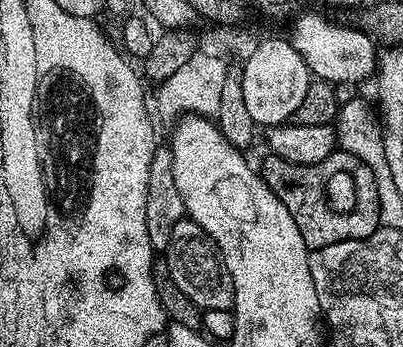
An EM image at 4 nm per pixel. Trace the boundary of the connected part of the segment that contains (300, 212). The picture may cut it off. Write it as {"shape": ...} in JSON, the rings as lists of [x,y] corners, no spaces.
{"shape":[[[341,149],[335,150],[333,155],[316,165],[296,165],[271,153],[266,157],[260,166],[262,180],[272,193],[276,193],[276,197],[280,197],[280,201],[284,201],[284,209],[292,213],[292,221],[296,221],[296,229],[300,229],[300,237],[304,237],[307,248],[336,245],[349,239],[366,239],[378,230],[378,190],[372,169],[368,169],[364,161]]]}

